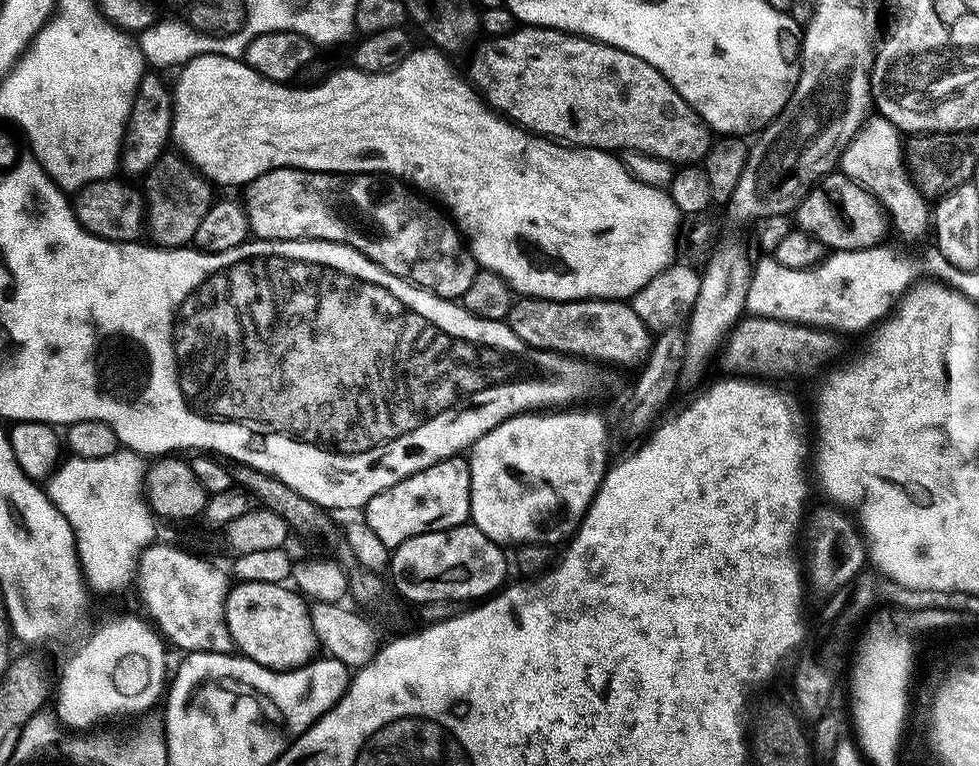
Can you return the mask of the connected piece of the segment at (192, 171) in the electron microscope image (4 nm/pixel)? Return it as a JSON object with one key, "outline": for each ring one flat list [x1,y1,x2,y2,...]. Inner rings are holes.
{"outline":[[165,154,151,169,152,185,146,188,146,232,161,248,182,248,196,239,198,225,214,203,214,185,183,155]]}

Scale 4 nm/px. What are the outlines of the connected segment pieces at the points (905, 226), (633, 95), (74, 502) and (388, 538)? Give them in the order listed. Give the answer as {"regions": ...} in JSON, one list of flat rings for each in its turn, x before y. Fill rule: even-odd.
{"regions":[[[876,120,872,128,864,126,859,129,854,137,854,179,880,202,883,211,890,217,891,227,893,224,904,236,920,236,930,228,930,204,924,193,912,183,906,163,906,148,902,140,900,144,902,132,897,125,896,128,888,120]],[[516,26,504,36,494,36,483,41,485,44,476,52,472,60,472,76,470,80,477,89,482,90,483,99,489,108,503,114,512,123,520,125,526,132,543,136,557,142,567,142,572,146,582,148,603,148,605,150,631,150,642,152,645,156,657,156,659,160,667,160,673,166,700,164,705,154,712,149,714,133,704,120,688,103,674,90,674,86,650,62,642,62,642,58,631,56,626,50,615,48,609,44,600,44,586,36,574,36,570,32,559,32,557,28,538,28,535,26]],[[125,448,107,458,86,459,71,455,67,459,66,462,61,461,51,473,46,491,75,531,76,548,87,585,106,594,118,592,133,583,141,553,157,539,157,521,143,497,145,459,139,453]],[[457,454,398,482,382,494,370,498,363,509,364,520,382,538,389,550,423,532,437,532,469,523,472,514,472,483,467,459]]]}

